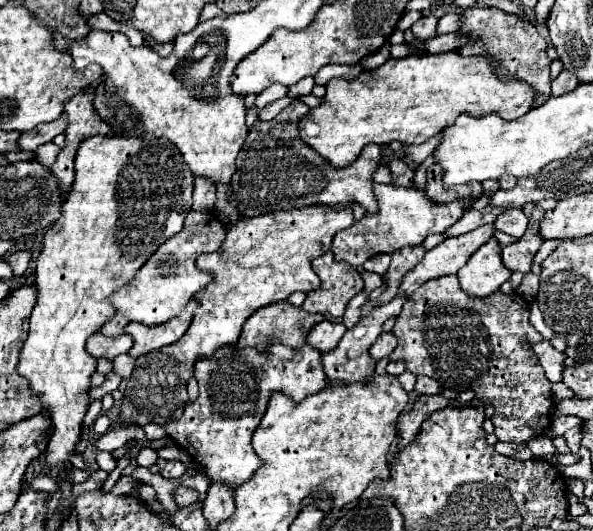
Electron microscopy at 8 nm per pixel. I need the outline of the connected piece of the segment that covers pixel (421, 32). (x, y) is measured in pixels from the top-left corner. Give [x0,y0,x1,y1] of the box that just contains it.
[412,16,438,40]

